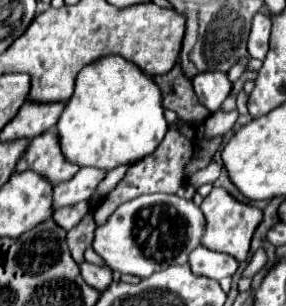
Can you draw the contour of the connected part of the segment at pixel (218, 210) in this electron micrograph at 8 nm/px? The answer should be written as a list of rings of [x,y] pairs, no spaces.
[[[212,188],[212,192],[204,198],[200,208],[206,218],[206,232],[202,236],[202,246],[206,246],[208,250],[216,250],[216,252],[226,252],[226,254],[234,256],[238,262],[244,262],[248,258],[252,234],[258,228],[258,224],[262,222],[262,210],[254,208],[250,204],[238,202],[224,188]]]

